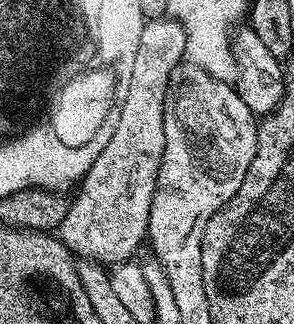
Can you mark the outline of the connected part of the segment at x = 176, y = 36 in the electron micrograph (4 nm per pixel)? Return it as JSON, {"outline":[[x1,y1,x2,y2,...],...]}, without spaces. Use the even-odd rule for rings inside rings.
{"outline":[[171,18,147,21,140,35,129,91,102,153,68,205,58,238,81,261,115,266,131,261,148,234,150,203,165,150,164,102,169,75,185,59,186,32]]}

